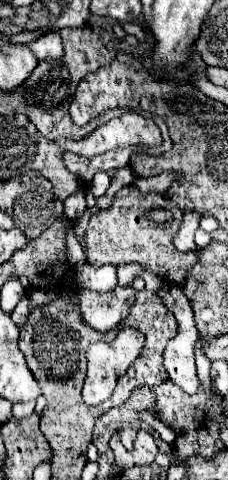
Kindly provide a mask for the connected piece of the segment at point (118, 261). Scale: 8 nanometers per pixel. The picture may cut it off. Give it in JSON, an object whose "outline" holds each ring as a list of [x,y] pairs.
{"outline":[[[136,185],[122,187],[114,195],[114,203],[106,211],[98,211],[90,217],[88,229],[84,235],[86,255],[88,263],[94,267],[102,265],[128,265],[128,263],[140,263],[146,269],[154,267],[154,273],[162,279],[170,279],[176,285],[182,285],[186,279],[186,273],[196,263],[196,253],[180,253],[172,245],[172,237],[176,227],[182,221],[182,211],[178,207],[172,207],[172,221],[166,227],[158,227],[152,221],[144,221],[144,209],[152,209],[154,201],[148,195],[136,195]]]}

